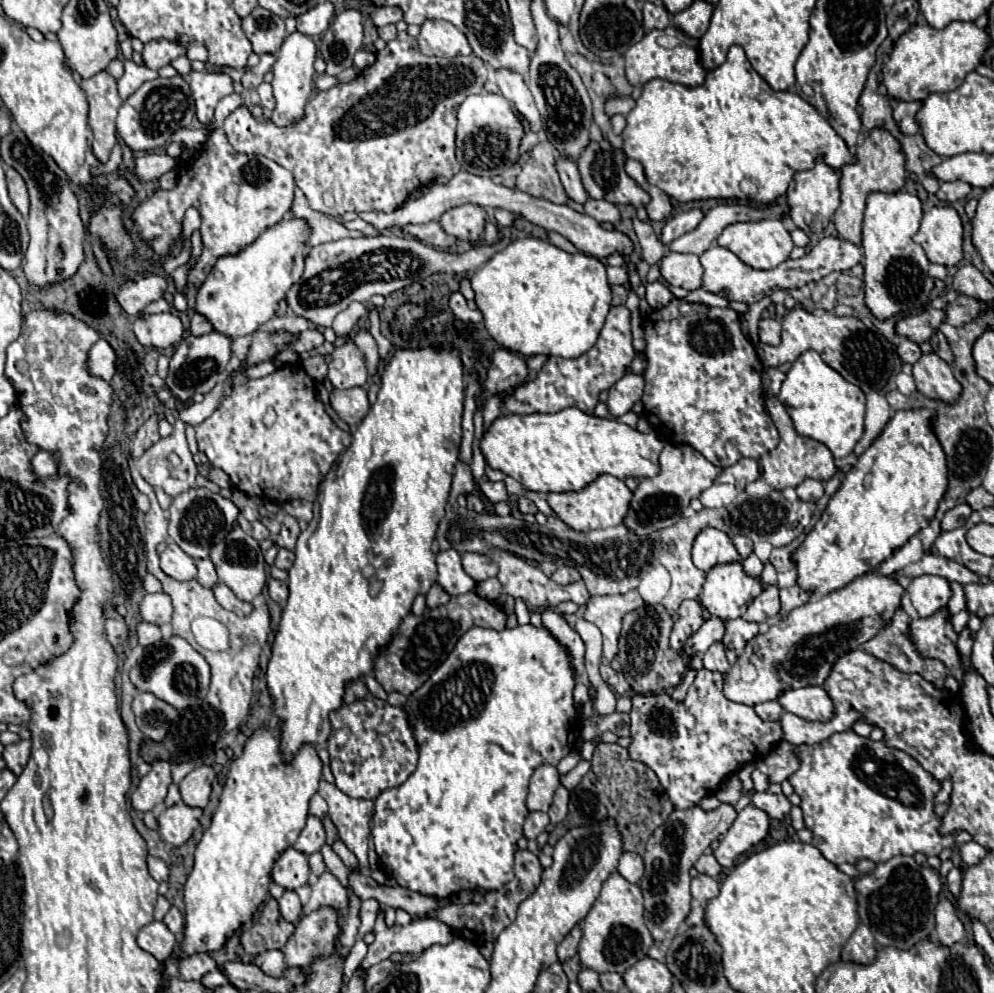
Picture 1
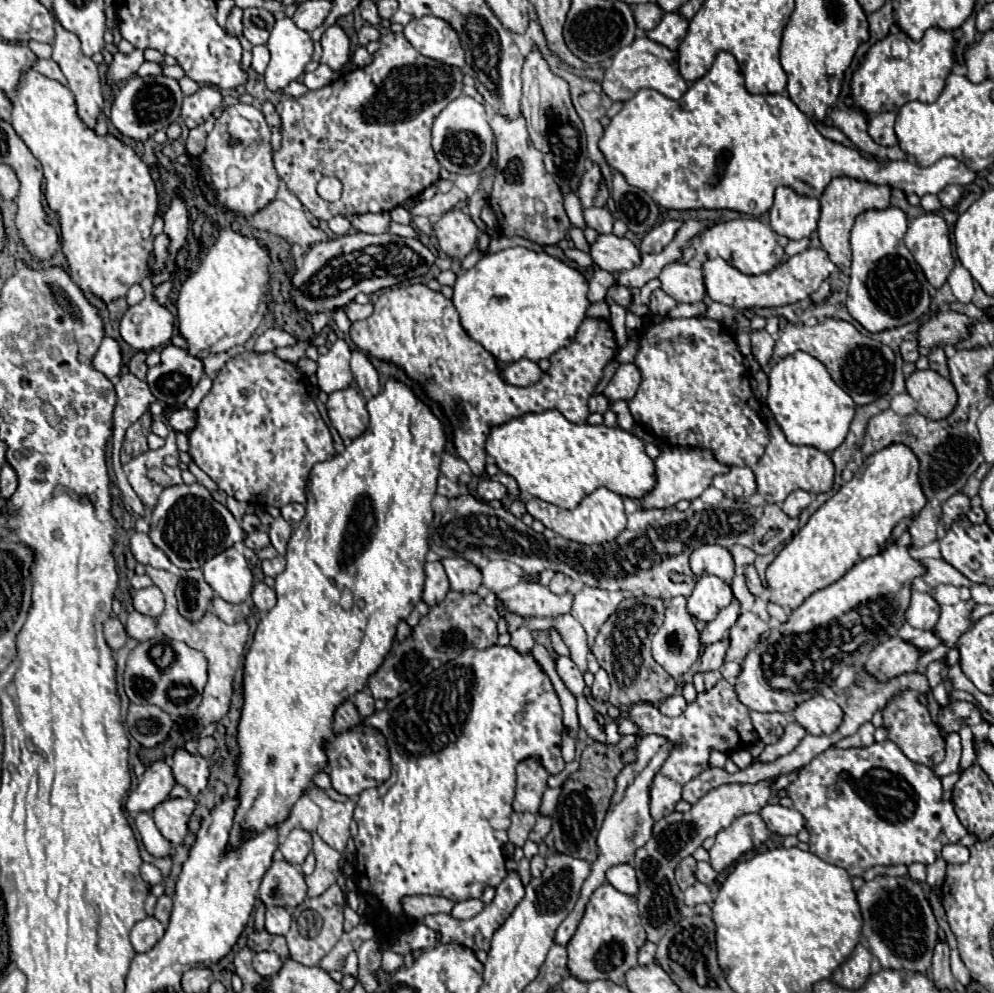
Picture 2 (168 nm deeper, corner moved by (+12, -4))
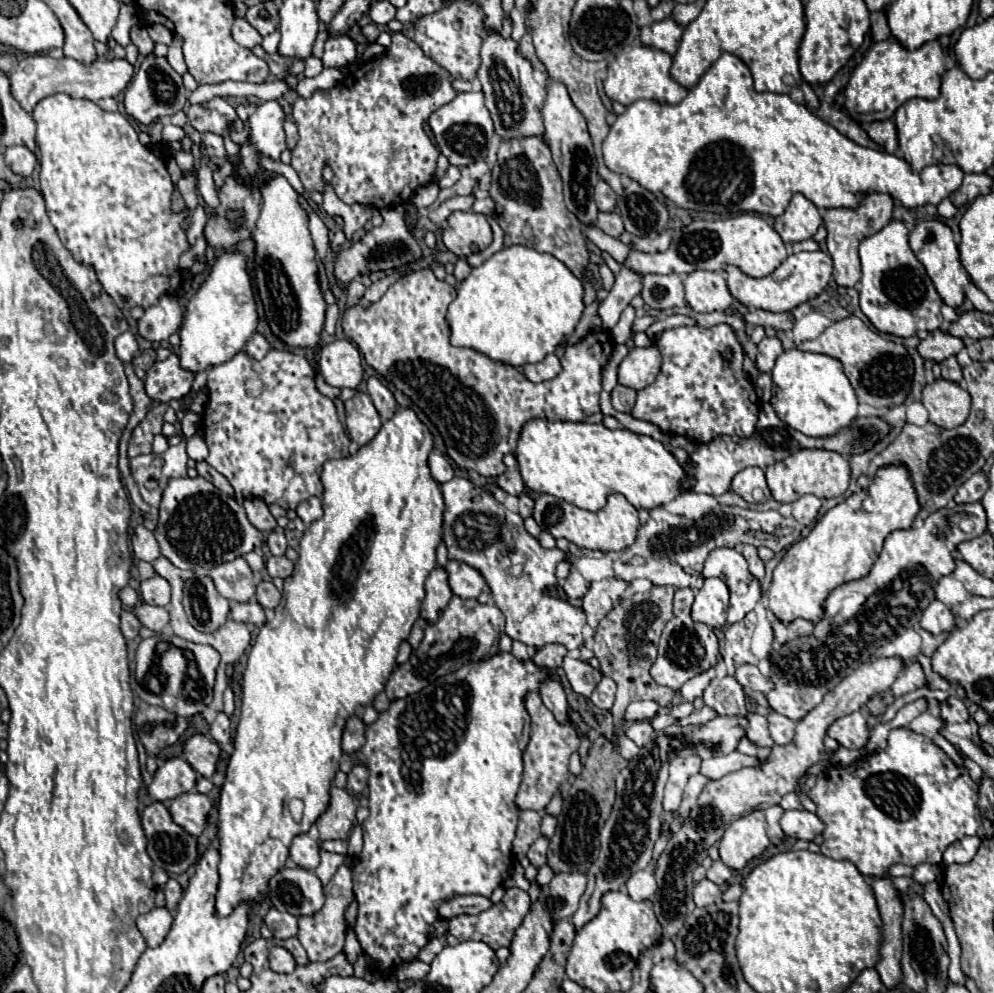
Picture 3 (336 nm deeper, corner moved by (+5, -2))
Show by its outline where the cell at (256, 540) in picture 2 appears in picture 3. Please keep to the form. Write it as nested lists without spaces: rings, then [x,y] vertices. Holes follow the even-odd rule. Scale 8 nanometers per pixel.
[[[271,531],[271,533],[267,535],[267,545],[269,545],[269,551],[271,551],[273,555],[285,555],[287,541],[285,541],[283,531]]]

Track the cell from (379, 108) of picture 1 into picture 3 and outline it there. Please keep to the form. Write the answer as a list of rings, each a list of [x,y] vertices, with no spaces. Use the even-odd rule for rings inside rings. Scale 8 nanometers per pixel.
[[[395,33],[391,47],[381,57],[361,65],[361,71],[357,69],[347,79],[343,79],[343,83],[329,91],[317,91],[309,99],[295,99],[293,119],[299,127],[299,143],[291,151],[291,167],[297,171],[303,187],[313,193],[323,191],[321,169],[325,163],[329,163],[335,173],[331,185],[337,197],[347,205],[361,203],[385,209],[407,203],[417,187],[433,181],[439,157],[437,147],[425,131],[425,123],[437,107],[449,103],[455,95],[457,91],[451,87],[451,75],[425,57],[417,43],[413,43],[403,33]]]

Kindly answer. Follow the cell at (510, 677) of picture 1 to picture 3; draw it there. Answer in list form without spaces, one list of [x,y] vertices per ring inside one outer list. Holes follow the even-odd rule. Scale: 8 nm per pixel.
[[[497,653],[489,661],[477,661],[467,663],[455,673],[437,679],[417,695],[409,695],[405,699],[391,701],[389,709],[379,713],[379,719],[367,727],[365,731],[365,745],[355,755],[357,763],[367,767],[369,771],[369,817],[363,821],[363,851],[359,855],[359,861],[355,861],[353,867],[353,893],[359,903],[357,923],[355,923],[355,935],[361,943],[363,953],[377,965],[377,967],[397,967],[405,965],[409,961],[417,959],[417,953],[429,943],[429,929],[439,919],[437,907],[443,901],[453,899],[455,895],[483,895],[491,897],[491,893],[507,879],[509,867],[513,863],[511,857],[511,841],[515,837],[517,827],[517,807],[513,803],[521,775],[523,775],[523,751],[529,741],[529,713],[525,711],[523,699],[527,691],[537,691],[541,679],[547,677],[547,671],[541,671],[531,659],[529,661],[517,661],[511,653]]]

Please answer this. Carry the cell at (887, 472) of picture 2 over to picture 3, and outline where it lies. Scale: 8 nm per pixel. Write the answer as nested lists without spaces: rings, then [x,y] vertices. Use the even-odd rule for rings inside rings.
[[[893,465],[879,469],[865,493],[853,493],[829,509],[805,539],[789,547],[773,571],[773,583],[767,591],[773,615],[781,623],[793,623],[797,617],[811,623],[821,621],[829,593],[847,581],[865,577],[883,547],[883,539],[895,529],[909,529],[919,509],[921,505],[917,503],[907,467]]]

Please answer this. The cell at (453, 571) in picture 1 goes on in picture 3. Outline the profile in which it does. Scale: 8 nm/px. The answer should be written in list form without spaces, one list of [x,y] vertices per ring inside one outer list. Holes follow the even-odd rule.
[[[439,567],[433,569],[425,581],[425,599],[421,605],[421,617],[427,623],[435,623],[451,597],[453,593],[449,589],[445,569],[439,569]]]

